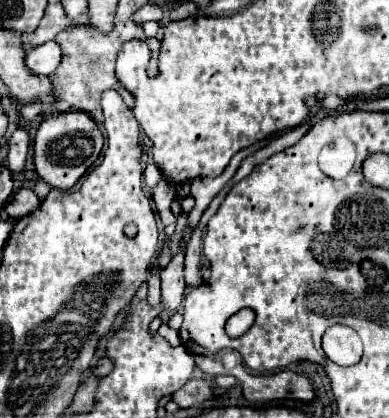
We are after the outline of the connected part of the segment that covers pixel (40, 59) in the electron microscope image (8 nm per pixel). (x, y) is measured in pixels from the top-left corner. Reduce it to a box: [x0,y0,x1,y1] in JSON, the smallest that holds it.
[26,40,60,76]

